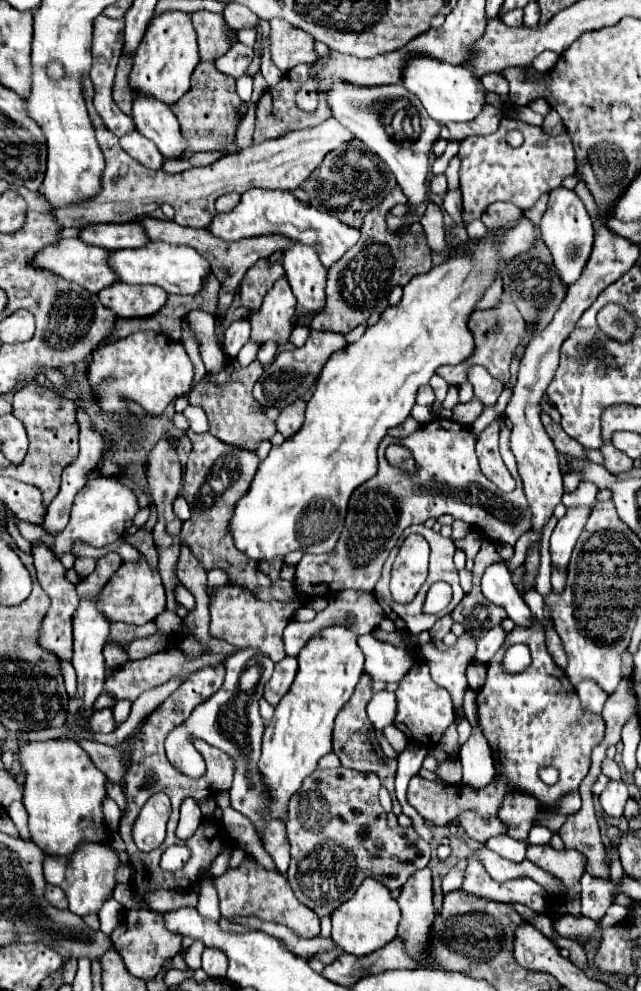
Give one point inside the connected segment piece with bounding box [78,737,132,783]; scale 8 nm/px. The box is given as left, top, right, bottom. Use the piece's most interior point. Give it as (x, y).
(108, 759)

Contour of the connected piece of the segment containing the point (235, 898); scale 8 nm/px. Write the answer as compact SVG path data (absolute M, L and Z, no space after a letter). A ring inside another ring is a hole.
M244 859L238 869L226 871L222 877L216 877L214 883L220 895L222 917L238 919L238 917L254 915L256 919L262 919L262 921L282 923L290 927L296 935L302 935L302 939L312 939L314 935L320 935L318 915L296 899L294 891L290 891L286 877L280 875L278 871L268 871L258 863Z

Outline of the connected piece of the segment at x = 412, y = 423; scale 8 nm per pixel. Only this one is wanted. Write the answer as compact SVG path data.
M410 415L410 417L406 417L406 421L400 423L398 427L388 429L388 435L392 435L392 437L408 437L408 435L414 433L414 429L418 429L418 421Z

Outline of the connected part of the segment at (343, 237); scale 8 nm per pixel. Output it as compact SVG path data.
M282 189L244 191L240 195L238 205L228 213L216 213L214 219L208 223L206 231L210 231L210 235L214 235L218 239L226 239L228 243L244 239L244 237L258 237L258 235L288 235L290 239L302 241L308 245L320 243L322 245L320 261L326 269L330 269L330 265L334 265L338 259L342 259L342 255L350 247L354 247L360 237L358 229L346 227L332 215L326 215L312 205L302 205L298 199L294 199L294 195L290 191L282 191Z

